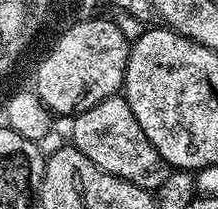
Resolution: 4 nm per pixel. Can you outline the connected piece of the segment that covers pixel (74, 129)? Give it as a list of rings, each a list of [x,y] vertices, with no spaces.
[[[112,96],[101,100],[93,108],[75,114],[70,122],[70,141],[85,156],[89,156],[97,168],[152,192],[165,180],[169,172],[167,161],[159,155],[157,148],[153,148],[141,124],[137,124],[137,116],[133,116],[133,108],[129,108],[126,97]]]

